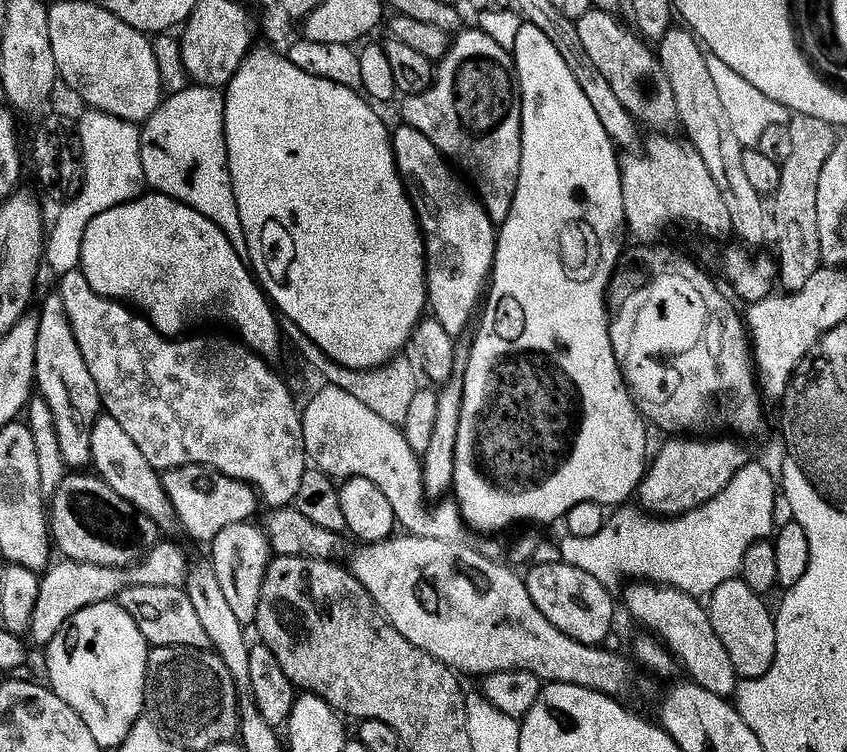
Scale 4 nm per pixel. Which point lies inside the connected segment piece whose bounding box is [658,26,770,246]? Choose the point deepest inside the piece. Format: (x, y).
(699, 110)

